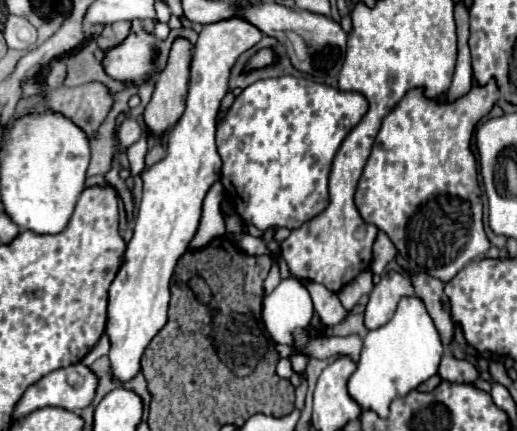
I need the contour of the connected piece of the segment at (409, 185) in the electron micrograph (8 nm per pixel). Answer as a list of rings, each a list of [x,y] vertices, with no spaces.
[[[494,79],[486,85],[474,85],[456,101],[430,99],[424,89],[416,87],[410,89],[382,121],[382,129],[374,141],[372,155],[368,157],[356,189],[356,207],[366,223],[376,225],[390,237],[416,273],[426,273],[446,283],[470,259],[478,259],[490,249],[482,221],[484,205],[478,183],[478,163],[472,153],[472,137],[480,119],[492,111],[498,99],[500,91]]]

